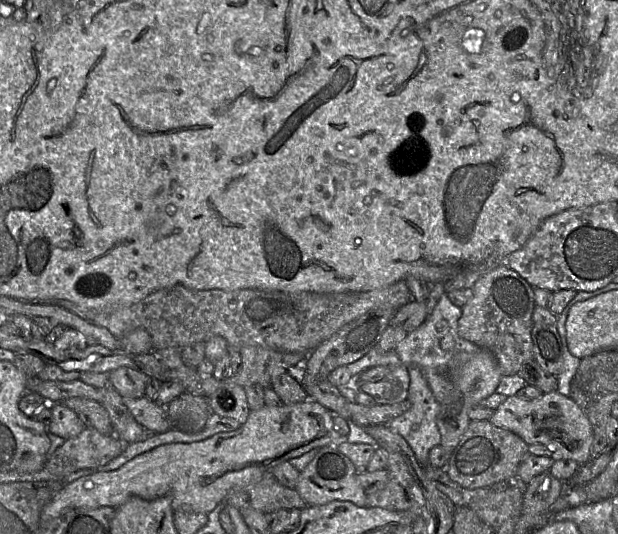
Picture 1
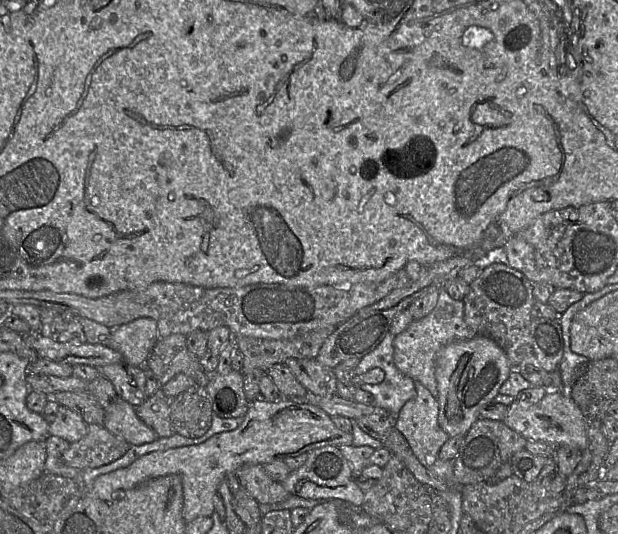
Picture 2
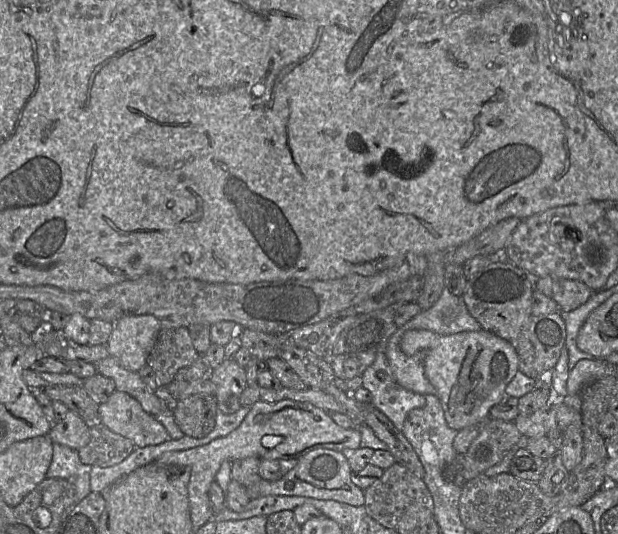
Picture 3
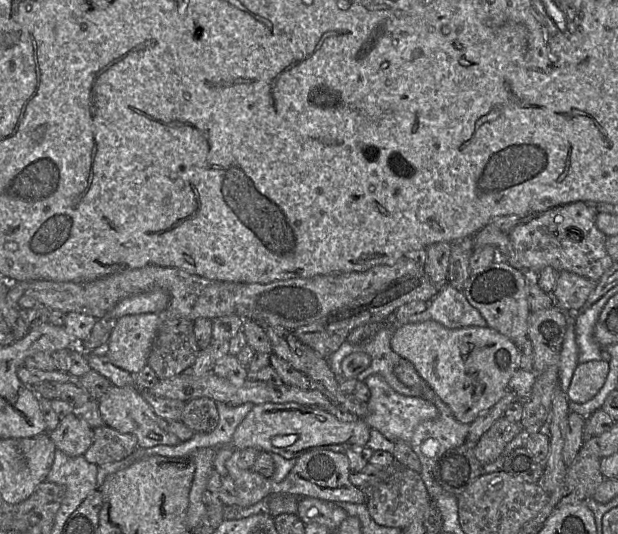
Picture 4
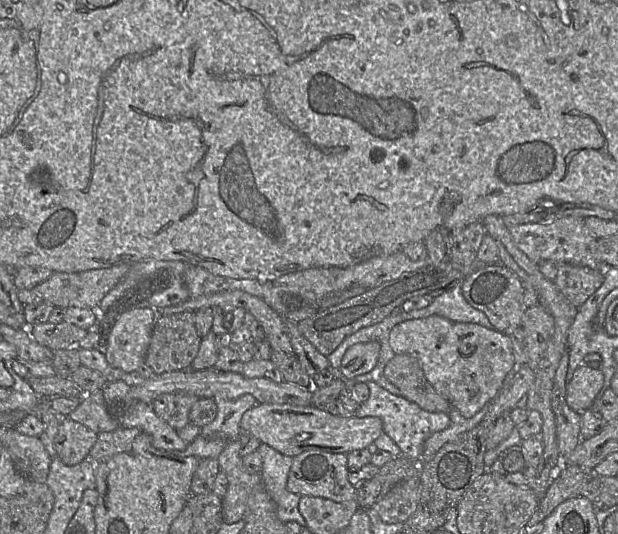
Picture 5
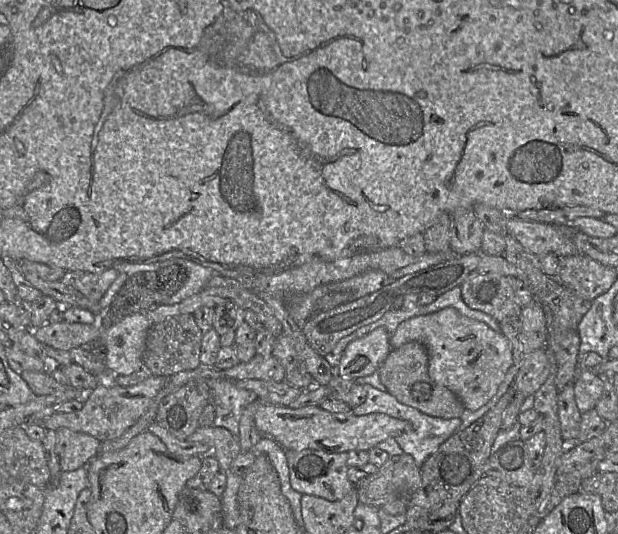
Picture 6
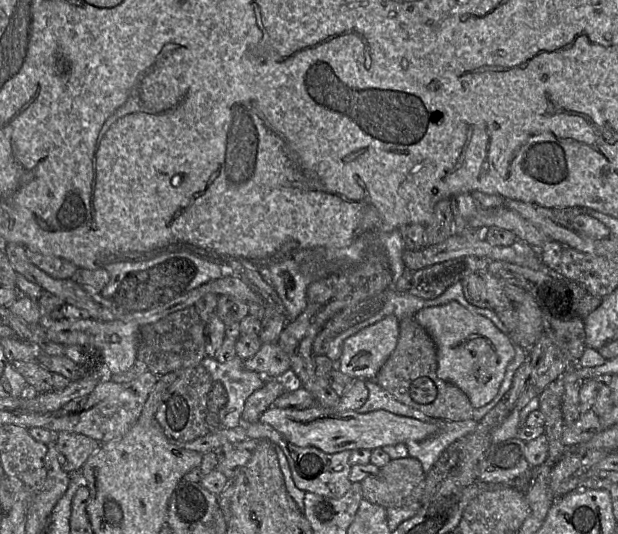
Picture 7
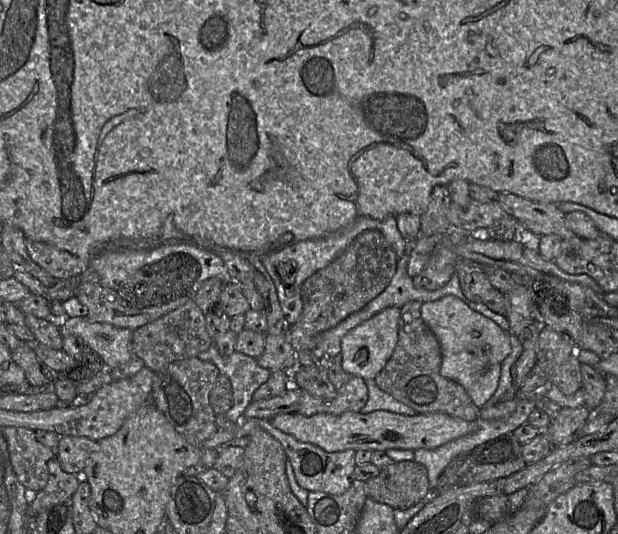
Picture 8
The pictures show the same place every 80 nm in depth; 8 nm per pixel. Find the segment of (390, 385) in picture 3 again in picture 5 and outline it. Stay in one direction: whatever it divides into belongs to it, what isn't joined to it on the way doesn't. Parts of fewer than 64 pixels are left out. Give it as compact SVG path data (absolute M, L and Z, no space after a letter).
M369 381L367 385L370 389L370 397L355 411L356 416L380 418L384 433L399 446L404 456L417 460L417 463L420 465L425 441L433 433L449 427L451 423L449 415L444 412L429 412L423 410L418 404L407 400L401 395L392 394L376 382Z

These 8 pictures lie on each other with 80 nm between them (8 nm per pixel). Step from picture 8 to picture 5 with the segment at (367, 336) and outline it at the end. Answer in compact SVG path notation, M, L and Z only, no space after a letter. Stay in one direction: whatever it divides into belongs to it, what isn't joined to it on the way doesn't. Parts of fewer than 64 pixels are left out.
M377 341L352 345L344 354L339 375L343 379L353 379L370 372L378 363L380 349Z

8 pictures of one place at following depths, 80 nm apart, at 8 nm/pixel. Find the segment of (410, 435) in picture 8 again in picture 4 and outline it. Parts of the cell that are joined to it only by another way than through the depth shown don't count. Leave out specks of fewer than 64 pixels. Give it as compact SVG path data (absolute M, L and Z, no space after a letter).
M295 402L257 404L238 425L231 446L243 450L253 447L276 453L287 459L297 459L314 450L343 452L367 446L371 428L363 419L342 422L328 409L304 406Z

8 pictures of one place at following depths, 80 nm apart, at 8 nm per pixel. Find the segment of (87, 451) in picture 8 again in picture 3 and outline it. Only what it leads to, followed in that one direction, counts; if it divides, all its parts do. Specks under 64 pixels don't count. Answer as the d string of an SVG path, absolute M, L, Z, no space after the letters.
M69 410L61 421L51 425L48 437L53 443L78 451L90 441L90 425L76 412Z

